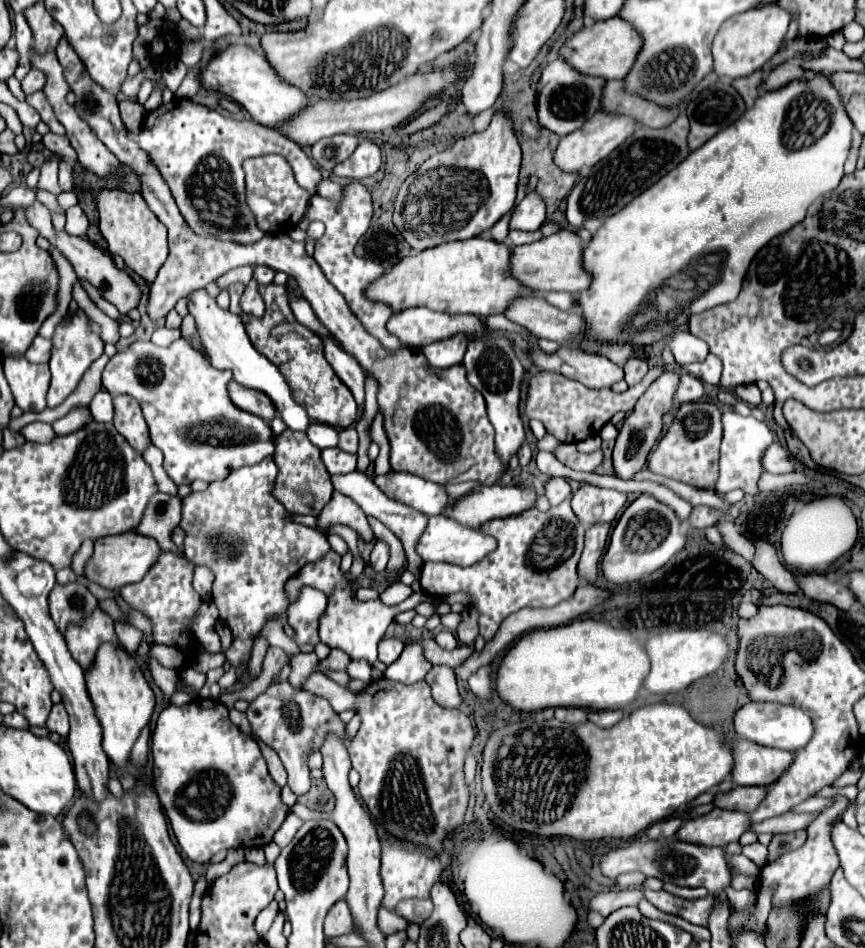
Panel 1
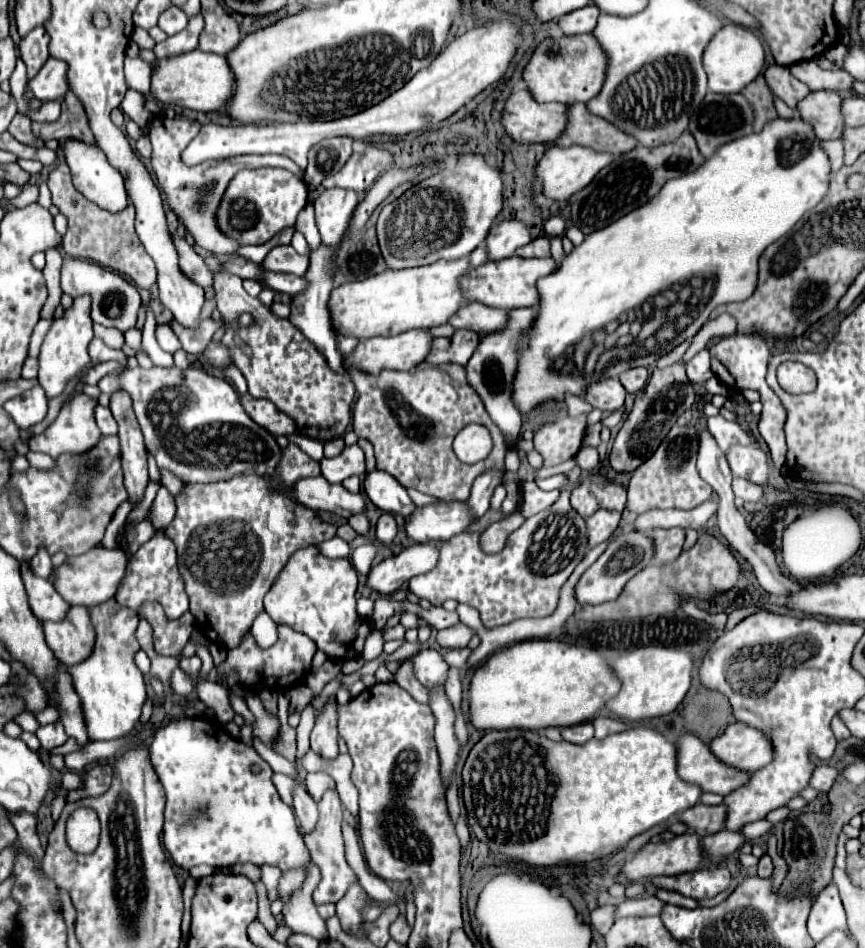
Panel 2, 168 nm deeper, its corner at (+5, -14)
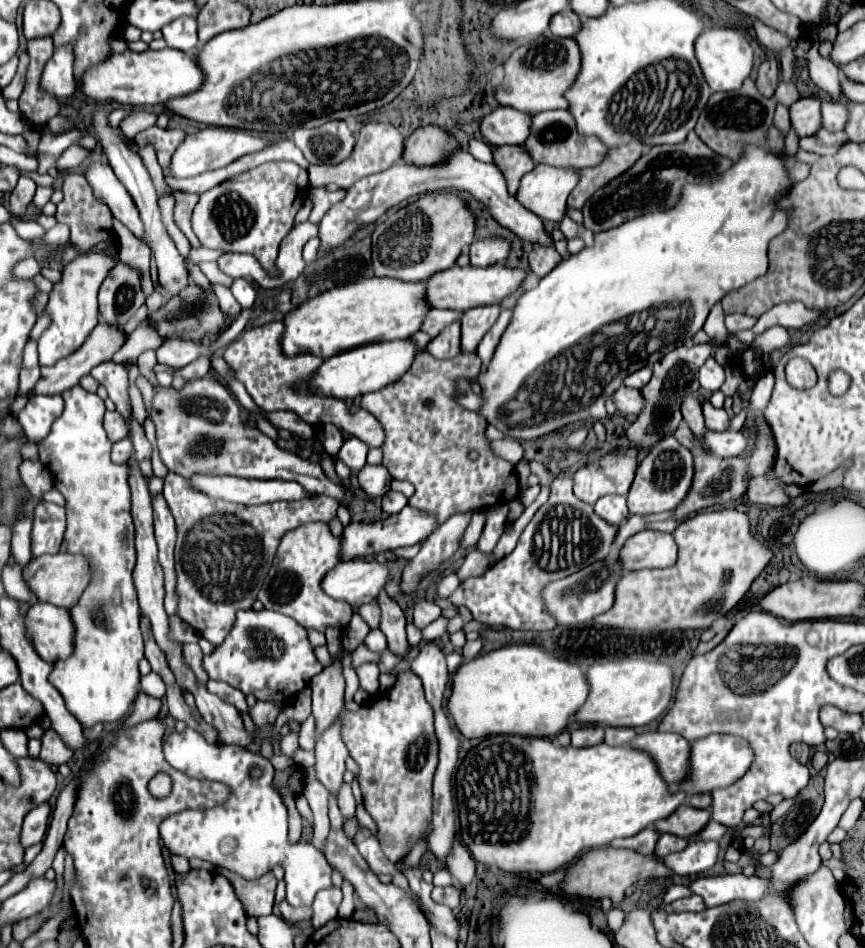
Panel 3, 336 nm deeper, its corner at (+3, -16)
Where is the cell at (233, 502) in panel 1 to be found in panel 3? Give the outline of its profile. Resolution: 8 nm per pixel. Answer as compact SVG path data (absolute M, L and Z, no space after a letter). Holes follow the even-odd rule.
M168 474L164 480L164 498L176 520L176 574L178 574L178 616L188 622L202 638L222 644L238 610L250 610L284 534L310 522L330 524L336 518L338 500L314 496L298 502L272 502L244 506L228 500L212 500L196 492L180 474Z

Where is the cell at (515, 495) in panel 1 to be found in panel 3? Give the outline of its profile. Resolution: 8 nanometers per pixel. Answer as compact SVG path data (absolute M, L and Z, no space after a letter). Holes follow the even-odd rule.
M406 506L402 508L402 512L388 516L386 520L374 522L374 524L348 524L344 528L342 534L342 550L344 550L344 560L352 560L354 556L370 556L370 554L378 554L378 552L386 552L386 550L394 550L400 546L412 546L412 544L420 544L424 542L436 528L438 528L438 520L434 514L428 512L420 512L418 508Z

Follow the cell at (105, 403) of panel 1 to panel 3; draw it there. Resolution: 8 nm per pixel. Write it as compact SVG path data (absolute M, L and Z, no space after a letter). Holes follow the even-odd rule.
M106 412L106 414L104 414L104 430L106 430L110 442L122 440L122 438L126 438L126 434L128 434L126 422L124 422L124 418L122 418L118 412Z

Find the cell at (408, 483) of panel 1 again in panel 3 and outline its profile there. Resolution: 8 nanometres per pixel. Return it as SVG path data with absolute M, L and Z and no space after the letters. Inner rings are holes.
M366 464L360 474L358 474L360 486L362 490L370 496L370 498L382 498L388 490L390 490L390 482L392 476L384 466L370 466Z

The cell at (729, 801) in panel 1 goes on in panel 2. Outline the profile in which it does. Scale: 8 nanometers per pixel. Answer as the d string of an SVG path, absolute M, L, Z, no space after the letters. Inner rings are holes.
M696 804L684 812L678 814L678 820L684 822L688 826L688 830L698 836L710 836L716 834L724 828L724 820L726 820L726 806L704 806L704 804Z

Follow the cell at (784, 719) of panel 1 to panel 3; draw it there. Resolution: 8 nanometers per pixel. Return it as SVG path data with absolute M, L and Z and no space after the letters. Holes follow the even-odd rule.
M710 734L706 738L700 738L692 744L690 778L686 780L686 784L682 784L680 790L686 794L692 794L692 792L712 792L716 788L726 788L736 780L740 780L744 772L748 772L748 768L752 766L752 760L754 760L752 746L740 736Z

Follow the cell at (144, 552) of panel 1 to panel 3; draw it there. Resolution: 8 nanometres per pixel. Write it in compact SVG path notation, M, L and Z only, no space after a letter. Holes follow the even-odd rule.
M76 554L40 556L40 558L32 558L28 568L24 568L24 580L38 594L40 602L50 602L54 606L70 610L80 600L84 588L88 588L88 584L92 582L92 570L88 558L84 556L76 556Z

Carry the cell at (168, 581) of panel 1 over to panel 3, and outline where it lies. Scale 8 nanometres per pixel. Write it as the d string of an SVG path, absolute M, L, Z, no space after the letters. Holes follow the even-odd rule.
M162 496L152 498L154 506L154 536L158 544L158 560L164 570L166 580L166 612L176 616L178 594L176 594L176 572L174 572L174 544L176 544L176 524Z

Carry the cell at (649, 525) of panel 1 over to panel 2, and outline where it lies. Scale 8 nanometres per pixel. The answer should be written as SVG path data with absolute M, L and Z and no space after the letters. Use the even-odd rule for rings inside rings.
M634 530L618 534L610 542L606 552L576 582L574 596L576 596L578 604L580 606L584 606L584 604L604 604L604 602L610 602L610 600L618 598L624 584L628 582L628 578L632 578L638 570L648 566L652 560L654 560L654 546L652 546L648 536L644 536L640 532L634 532Z

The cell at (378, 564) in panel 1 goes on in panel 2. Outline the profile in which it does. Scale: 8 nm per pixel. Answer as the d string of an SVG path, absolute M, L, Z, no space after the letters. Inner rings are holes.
M384 512L380 518L378 518L378 524L376 524L376 538L380 544L390 544L392 538L396 536L396 520L394 520L394 514L388 514Z

